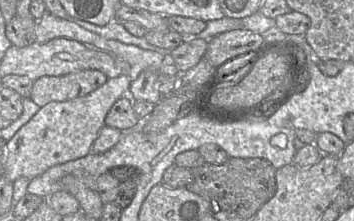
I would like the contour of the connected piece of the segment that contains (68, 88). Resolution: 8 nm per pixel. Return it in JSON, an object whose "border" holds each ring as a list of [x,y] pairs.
{"border":[[[80,70],[62,76],[43,76],[34,81],[30,99],[39,107],[50,102],[86,96],[104,85],[108,77],[99,70]]]}

